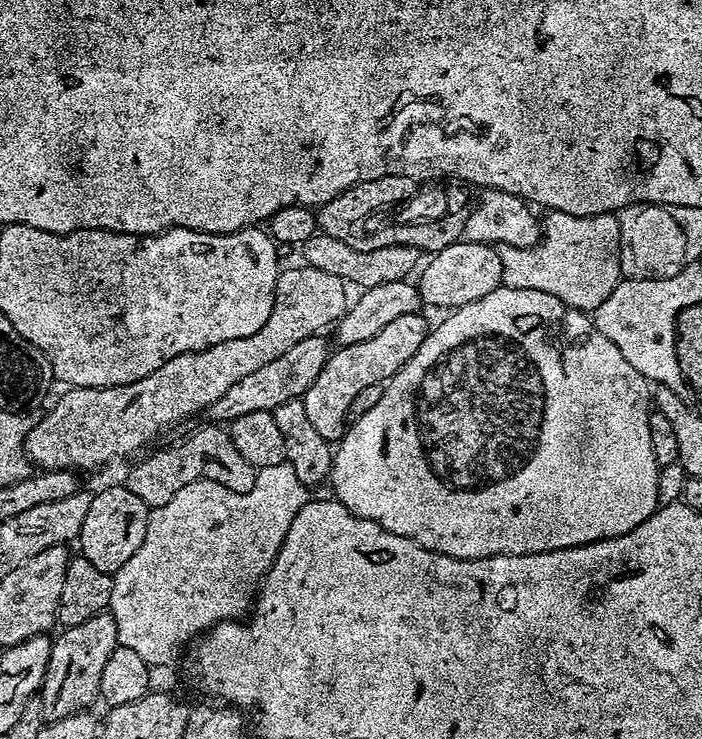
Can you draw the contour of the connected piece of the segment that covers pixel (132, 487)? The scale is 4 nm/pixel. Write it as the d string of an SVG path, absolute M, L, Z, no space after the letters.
M208 422L205 428L190 433L177 448L156 452L134 465L128 472L126 487L130 494L138 494L138 498L142 498L142 502L146 502L151 510L166 506L166 502L170 502L170 498L174 498L182 486L190 486L190 482L199 480L218 482L235 492L249 492L254 490L257 471L255 466L246 462L246 458L242 458L238 446L234 446L231 431L227 427Z

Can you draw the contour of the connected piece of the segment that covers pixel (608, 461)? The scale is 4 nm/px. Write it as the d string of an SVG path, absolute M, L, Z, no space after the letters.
M501 286L486 294L486 298L449 311L445 316L448 317L437 328L435 325L422 346L418 346L418 354L384 384L384 393L378 403L366 410L366 414L355 417L335 445L331 495L346 506L348 512L426 550L459 560L521 556L582 546L626 534L634 530L634 526L642 526L642 522L656 512L660 504L658 474L661 464L654 458L650 446L650 381L622 358L622 350L598 330L589 313L567 308L561 300L554 298L554 294L542 290Z

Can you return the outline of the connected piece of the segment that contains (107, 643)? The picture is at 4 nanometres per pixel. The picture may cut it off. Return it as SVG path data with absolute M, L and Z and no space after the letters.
M107 610L94 614L94 618L78 626L64 628L61 633L60 637L52 640L50 662L38 693L43 715L49 721L62 720L76 712L91 709L91 704L100 700L102 670L118 646L118 626Z

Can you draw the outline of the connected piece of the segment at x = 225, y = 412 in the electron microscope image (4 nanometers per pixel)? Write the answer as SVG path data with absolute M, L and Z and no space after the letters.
M320 334L302 338L302 342L298 342L298 346L290 346L290 350L286 350L286 354L274 358L274 362L266 362L266 366L261 366L259 370L246 374L246 378L234 382L234 386L230 386L230 390L226 390L226 394L222 394L222 398L218 398L218 402L214 402L207 408L207 415L212 415L213 417L209 417L216 422L231 422L242 418L242 414L275 413L278 406L303 398L306 390L310 390L310 386L314 386L314 378L318 378L318 374L322 374L322 366L326 366L328 361L330 347L328 348L324 338Z

